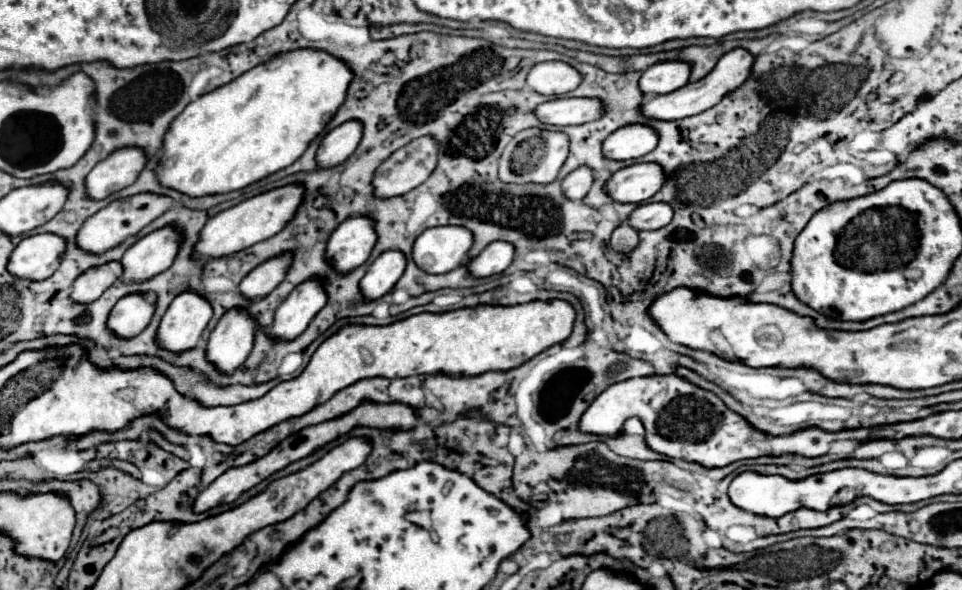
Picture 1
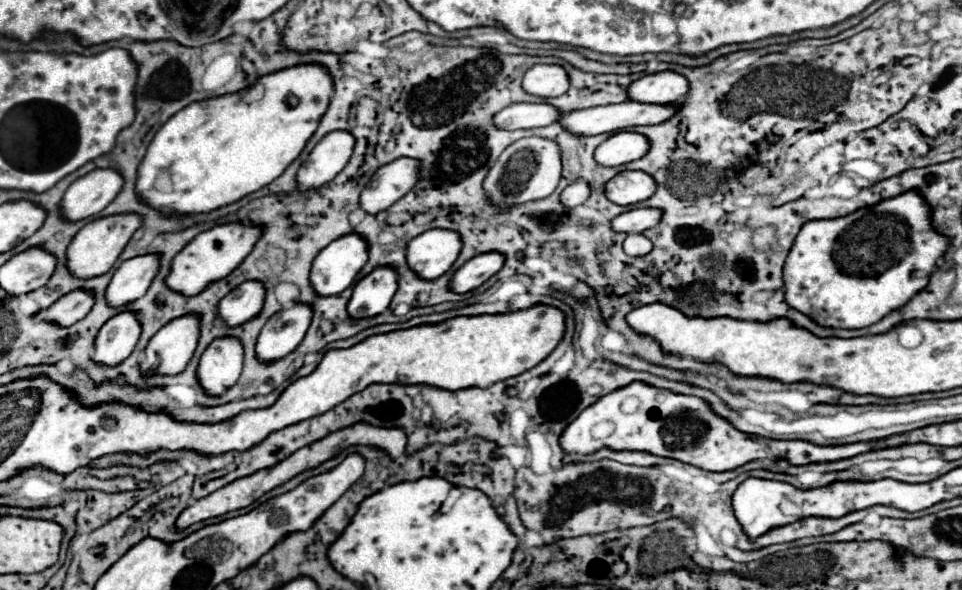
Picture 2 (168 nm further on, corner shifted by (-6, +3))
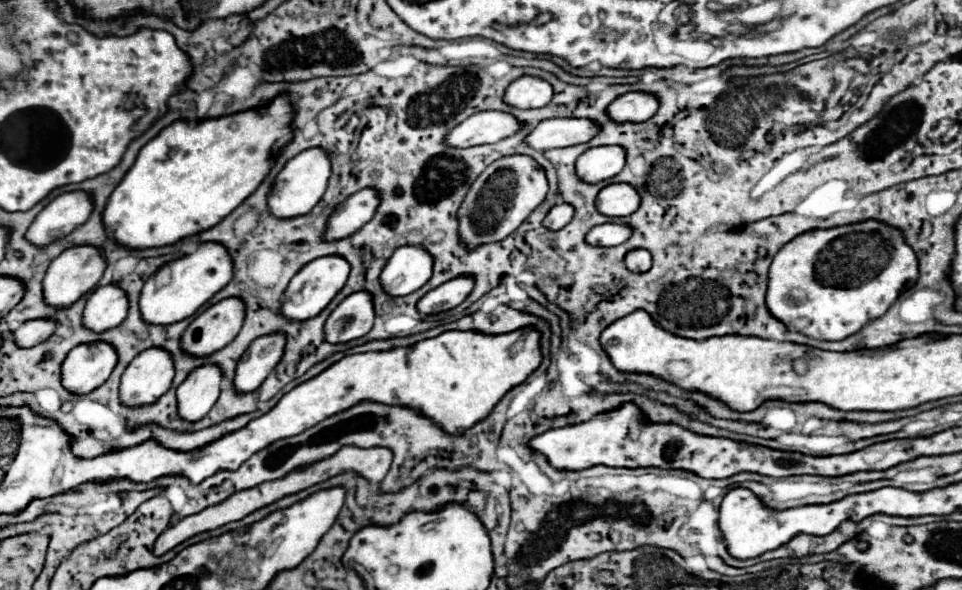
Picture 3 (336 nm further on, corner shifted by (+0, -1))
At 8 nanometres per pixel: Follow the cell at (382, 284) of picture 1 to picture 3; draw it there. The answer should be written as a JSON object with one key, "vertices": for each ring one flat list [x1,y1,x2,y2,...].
{"vertices":[[354,293,346,297,326,319,324,339,332,345,348,343,364,337,374,323,374,307,370,293]]}

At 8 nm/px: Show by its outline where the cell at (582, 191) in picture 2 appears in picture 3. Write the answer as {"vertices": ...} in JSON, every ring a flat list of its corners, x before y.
{"vertices":[[562,203,562,205,556,205,550,209,550,213,542,221,542,225,548,231,560,231,562,227,566,227,572,221,572,217,574,217,574,207,568,203]]}

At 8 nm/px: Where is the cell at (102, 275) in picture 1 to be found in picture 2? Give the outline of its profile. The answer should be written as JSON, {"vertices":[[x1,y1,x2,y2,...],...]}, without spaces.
{"vertices":[[70,291,68,295,60,297,52,307,46,309,46,319,56,321,62,327,74,325,76,321,84,319,92,309,92,291]]}

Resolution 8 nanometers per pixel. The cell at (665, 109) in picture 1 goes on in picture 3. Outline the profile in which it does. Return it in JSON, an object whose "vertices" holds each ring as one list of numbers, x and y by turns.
{"vertices":[[546,119,524,137,524,143,536,151,544,151,586,143,596,133,596,123,590,123,588,119]]}

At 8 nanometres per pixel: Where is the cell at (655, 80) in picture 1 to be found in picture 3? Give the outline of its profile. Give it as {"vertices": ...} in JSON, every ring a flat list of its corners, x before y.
{"vertices":[[626,93,614,99,606,113,616,123,642,123,658,111,658,99,648,93]]}

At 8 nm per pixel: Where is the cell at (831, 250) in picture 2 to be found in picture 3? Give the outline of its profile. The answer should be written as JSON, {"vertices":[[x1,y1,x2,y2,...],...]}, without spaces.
{"vertices":[[864,221,834,229,816,229,798,235,778,251,768,273,766,307,770,315,786,323,790,331,798,331,812,339,842,341,858,333,868,321,882,317,888,307,918,279,916,253,906,245,902,231,880,221]]}

